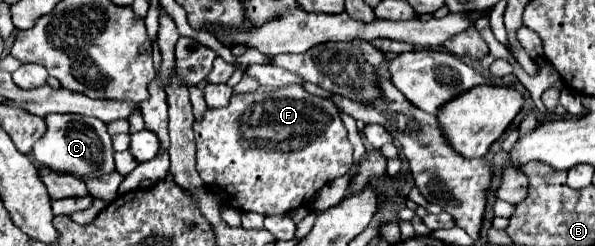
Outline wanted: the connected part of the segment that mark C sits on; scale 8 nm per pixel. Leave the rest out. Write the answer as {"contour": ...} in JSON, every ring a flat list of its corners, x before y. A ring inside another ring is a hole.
{"contour":[[48,114,46,134,34,144,32,156,40,166,50,166,56,172,70,174,78,180,100,178,116,172,112,138,106,132,106,124,98,118,78,114]]}

